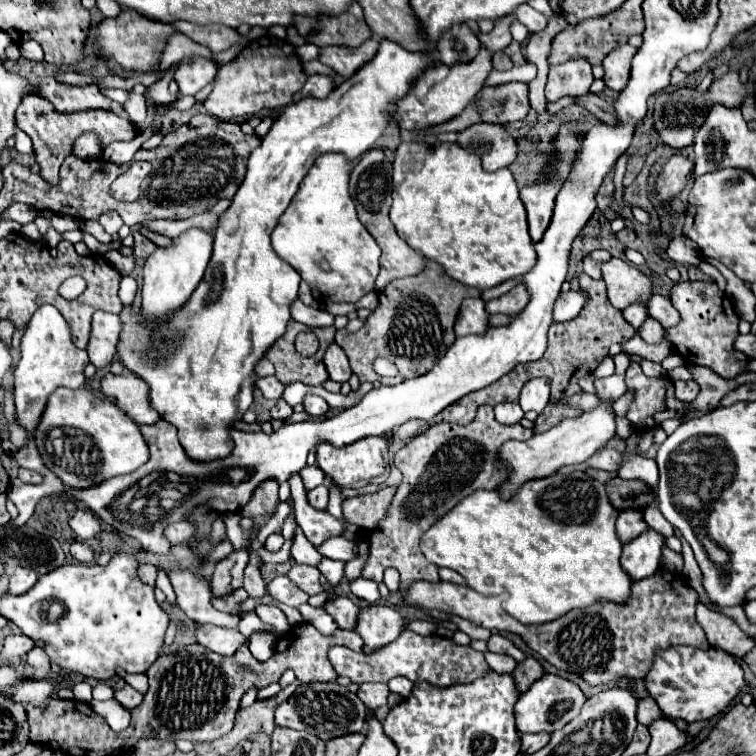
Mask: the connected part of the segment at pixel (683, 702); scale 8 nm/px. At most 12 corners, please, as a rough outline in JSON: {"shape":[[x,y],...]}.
{"shape":[[719,648],[655,656],[645,686],[667,718],[713,718],[745,678]]}

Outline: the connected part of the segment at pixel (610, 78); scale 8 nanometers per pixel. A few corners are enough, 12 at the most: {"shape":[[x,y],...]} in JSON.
{"shape":[[617,46],[603,60],[605,84],[621,92],[635,48]]}

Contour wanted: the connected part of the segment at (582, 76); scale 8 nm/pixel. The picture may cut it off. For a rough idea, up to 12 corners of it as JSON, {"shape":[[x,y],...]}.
{"shape":[[585,58],[550,67],[545,98],[581,96],[589,90]]}

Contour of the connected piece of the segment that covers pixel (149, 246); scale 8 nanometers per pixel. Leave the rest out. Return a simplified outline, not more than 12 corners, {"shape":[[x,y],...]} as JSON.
{"shape":[[133,232],[135,256],[149,258],[157,248],[141,232]]}

